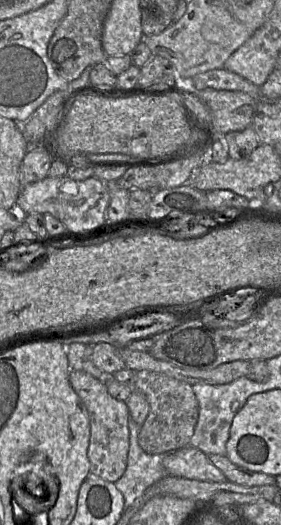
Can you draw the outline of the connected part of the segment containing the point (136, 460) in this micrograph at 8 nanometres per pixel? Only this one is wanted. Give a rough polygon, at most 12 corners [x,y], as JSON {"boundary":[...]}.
{"boundary":[[129,416],[129,451],[115,482],[125,509],[155,482],[168,476],[163,455],[138,444],[141,425]]}

